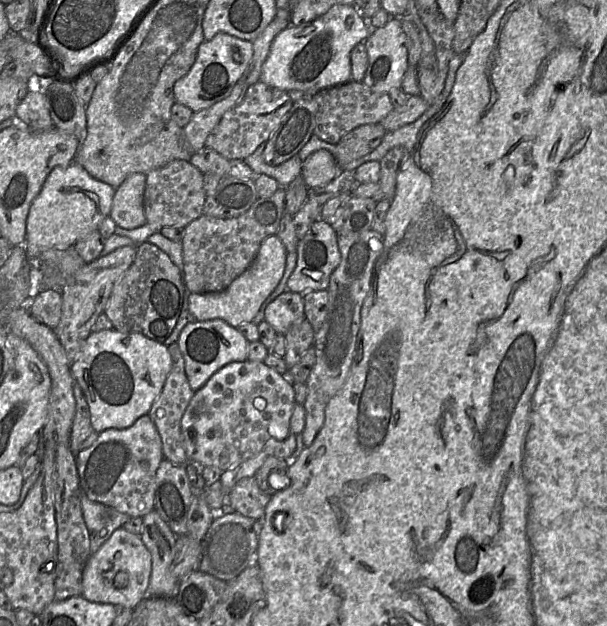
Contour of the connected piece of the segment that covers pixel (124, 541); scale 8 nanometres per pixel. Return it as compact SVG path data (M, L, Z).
M119 528L96 553L90 555L83 571L81 596L91 602L107 603L134 610L147 596L151 571L151 554L141 536Z

